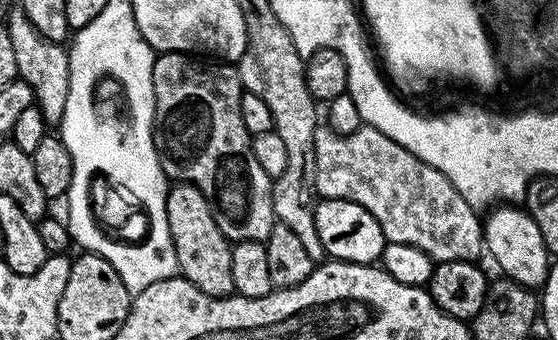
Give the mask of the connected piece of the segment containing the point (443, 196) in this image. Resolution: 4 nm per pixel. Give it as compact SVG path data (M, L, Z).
M326 126L316 127L315 191L328 200L352 200L357 202L357 206L365 206L365 210L377 218L386 243L417 246L417 250L429 254L435 264L462 260L475 262L480 259L479 255L484 255L484 221L480 213L469 202L465 202L461 194L457 194L441 170L421 162L412 152L405 150L405 146L393 142L393 138L382 127L364 126L348 136L338 136Z

